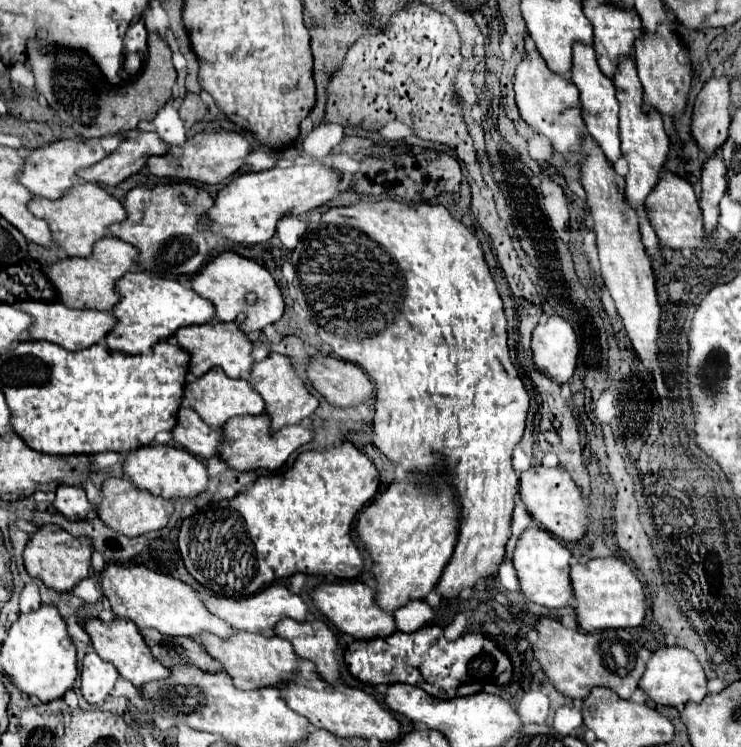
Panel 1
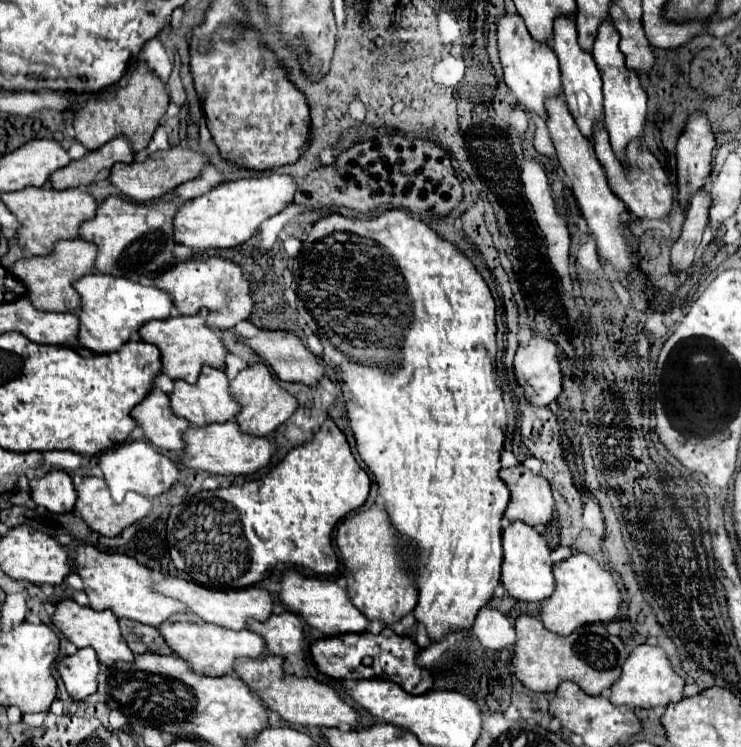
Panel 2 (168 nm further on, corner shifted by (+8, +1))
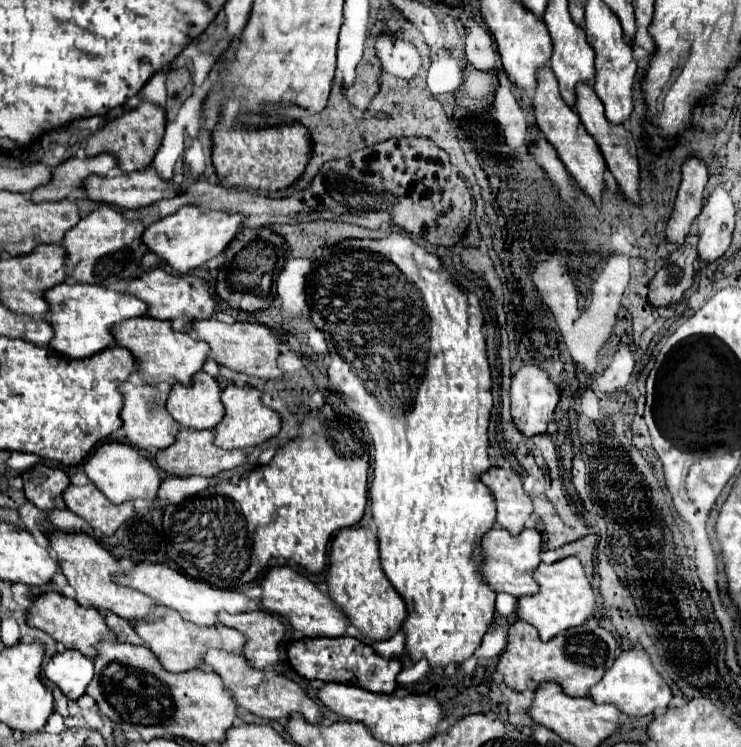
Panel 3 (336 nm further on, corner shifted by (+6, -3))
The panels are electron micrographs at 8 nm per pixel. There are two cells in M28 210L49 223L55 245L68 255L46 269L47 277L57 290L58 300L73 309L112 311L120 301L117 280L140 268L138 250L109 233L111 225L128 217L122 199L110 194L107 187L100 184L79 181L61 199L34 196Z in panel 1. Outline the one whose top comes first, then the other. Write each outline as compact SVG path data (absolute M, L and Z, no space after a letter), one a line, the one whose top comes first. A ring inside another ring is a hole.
M79 181L61 199L50 200L34 196L28 210L35 217L45 219L45 222L49 223L55 245L68 257L90 257L95 243L108 235L109 227L128 217L122 199L110 194L107 187L84 181Z
M110 233L95 243L90 257L61 257L57 263L46 269L47 277L55 286L58 300L73 309L112 311L120 301L117 280L129 271L138 270L139 252L133 245L121 241Z

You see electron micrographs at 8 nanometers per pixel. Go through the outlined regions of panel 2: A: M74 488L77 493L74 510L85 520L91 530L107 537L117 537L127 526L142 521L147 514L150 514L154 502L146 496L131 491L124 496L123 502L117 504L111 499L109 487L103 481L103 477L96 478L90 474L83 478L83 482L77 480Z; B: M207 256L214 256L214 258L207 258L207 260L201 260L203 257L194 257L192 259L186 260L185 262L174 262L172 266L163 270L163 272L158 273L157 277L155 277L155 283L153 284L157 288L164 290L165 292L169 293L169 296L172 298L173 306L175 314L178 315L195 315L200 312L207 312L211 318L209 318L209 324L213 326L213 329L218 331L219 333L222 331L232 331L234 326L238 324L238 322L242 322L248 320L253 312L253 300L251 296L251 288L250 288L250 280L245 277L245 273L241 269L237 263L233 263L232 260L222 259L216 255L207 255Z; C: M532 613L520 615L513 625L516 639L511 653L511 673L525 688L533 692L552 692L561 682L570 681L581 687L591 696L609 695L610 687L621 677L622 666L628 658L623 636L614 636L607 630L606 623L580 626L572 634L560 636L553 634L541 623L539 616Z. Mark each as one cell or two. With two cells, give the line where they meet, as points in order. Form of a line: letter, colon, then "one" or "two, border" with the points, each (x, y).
A: one
B: one
C: one

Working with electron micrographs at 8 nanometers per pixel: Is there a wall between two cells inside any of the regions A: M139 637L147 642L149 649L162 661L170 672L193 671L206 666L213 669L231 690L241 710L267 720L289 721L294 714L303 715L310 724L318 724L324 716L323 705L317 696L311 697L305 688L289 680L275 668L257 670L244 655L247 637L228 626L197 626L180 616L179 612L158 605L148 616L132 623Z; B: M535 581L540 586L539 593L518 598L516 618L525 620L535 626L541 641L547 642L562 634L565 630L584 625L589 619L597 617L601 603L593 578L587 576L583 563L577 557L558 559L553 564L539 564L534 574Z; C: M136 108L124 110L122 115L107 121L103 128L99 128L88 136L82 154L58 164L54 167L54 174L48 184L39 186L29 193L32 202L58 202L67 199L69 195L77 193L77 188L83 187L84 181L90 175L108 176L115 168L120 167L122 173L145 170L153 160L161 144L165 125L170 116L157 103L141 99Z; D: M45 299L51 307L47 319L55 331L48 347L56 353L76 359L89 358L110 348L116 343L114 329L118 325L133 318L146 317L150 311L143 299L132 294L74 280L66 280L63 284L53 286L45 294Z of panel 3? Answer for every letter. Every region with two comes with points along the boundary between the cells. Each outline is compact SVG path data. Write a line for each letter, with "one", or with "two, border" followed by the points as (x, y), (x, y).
A: two, border (243, 653), (210, 648), (204, 654), (204, 665)
B: one
C: two, border (82, 155), (92, 156), (108, 151), (114, 155), (118, 166)
D: one

